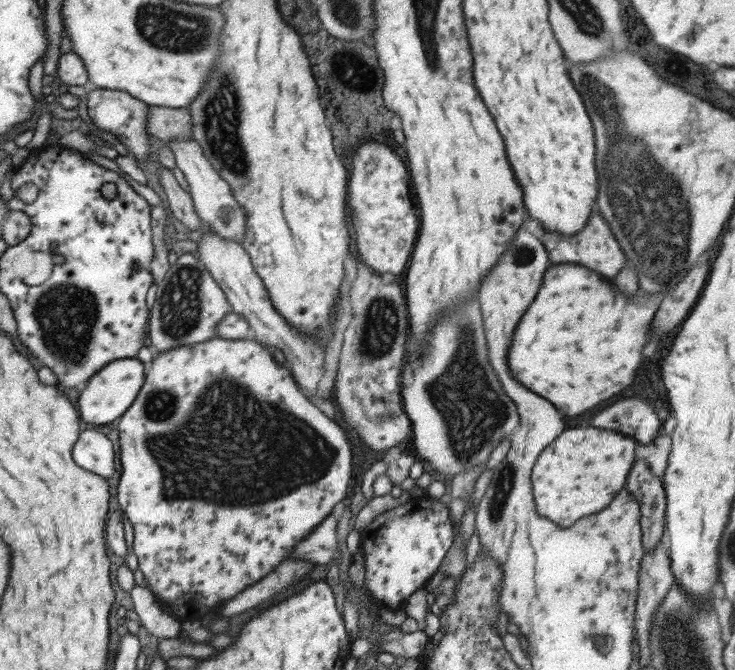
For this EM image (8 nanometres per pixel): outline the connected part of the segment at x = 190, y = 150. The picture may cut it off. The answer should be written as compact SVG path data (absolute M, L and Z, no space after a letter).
M170 141L169 147L171 147L170 150L173 153L177 168L181 170L187 181L194 213L203 222L204 228L211 230L213 234L219 234L219 238L223 238L223 240L233 240L233 242L241 245L243 234L245 234L246 215L237 206L227 182L217 176L217 172L211 168L211 163L207 161L207 157L203 155L201 148L195 141Z

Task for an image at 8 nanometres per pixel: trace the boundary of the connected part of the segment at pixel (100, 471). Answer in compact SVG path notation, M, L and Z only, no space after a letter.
M91 427L78 433L71 448L71 456L77 466L104 479L114 472L111 442L99 427Z

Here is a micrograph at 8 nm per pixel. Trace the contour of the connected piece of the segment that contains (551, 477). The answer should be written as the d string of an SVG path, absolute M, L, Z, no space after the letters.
M590 425L561 432L561 436L537 456L531 469L531 494L537 516L543 516L564 529L581 516L603 510L625 484L635 461L633 450L636 443L633 437Z

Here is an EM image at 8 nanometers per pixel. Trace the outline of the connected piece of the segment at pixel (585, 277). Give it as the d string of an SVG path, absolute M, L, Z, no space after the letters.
M551 263L543 272L541 288L533 304L527 308L523 320L519 320L517 330L513 332L513 342L507 356L513 376L517 376L517 380L521 380L525 388L537 392L539 396L545 396L545 400L549 400L557 410L569 416L581 414L601 404L633 382L633 376L643 362L641 350L651 336L649 332L653 314L660 307L663 297L661 293L651 295L642 291L641 296L635 294L625 302L625 296L613 290L609 282L611 281L601 278L598 272L581 265Z

